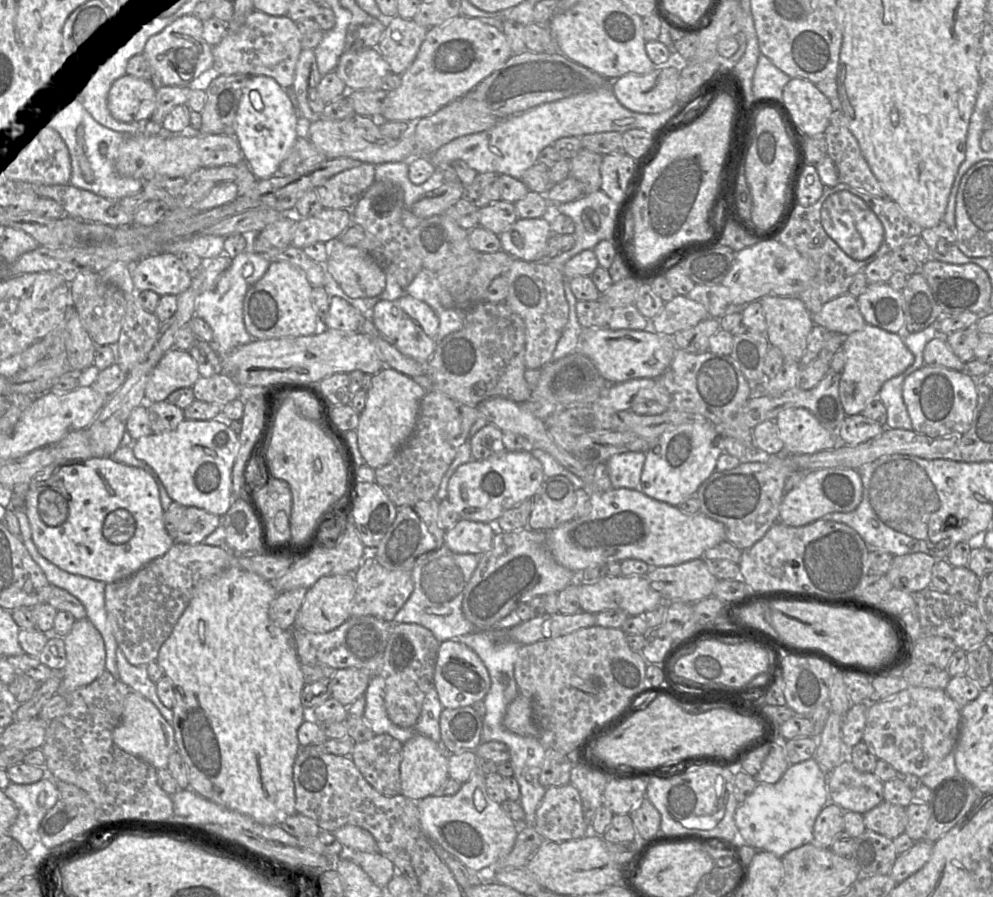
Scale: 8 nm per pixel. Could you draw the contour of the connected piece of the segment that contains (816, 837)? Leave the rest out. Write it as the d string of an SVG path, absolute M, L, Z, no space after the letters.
M829 802L818 815L813 829L813 843L830 848L836 836L844 830L844 811Z

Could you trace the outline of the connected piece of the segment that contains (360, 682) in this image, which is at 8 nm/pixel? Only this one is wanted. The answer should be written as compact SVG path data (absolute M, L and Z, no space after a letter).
M357 668L336 670L331 677L330 698L349 707L358 697L365 694L371 676Z

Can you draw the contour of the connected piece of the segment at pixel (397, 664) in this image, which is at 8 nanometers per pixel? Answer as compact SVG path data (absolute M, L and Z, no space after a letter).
M391 623L379 675L385 681L384 704L389 719L409 728L417 722L427 692L434 687L440 642L427 628L415 623Z

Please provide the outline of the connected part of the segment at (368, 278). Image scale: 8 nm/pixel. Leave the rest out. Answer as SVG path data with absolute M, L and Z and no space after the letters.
M338 238L326 242L326 270L350 298L371 298L386 287L386 273L365 250L348 246Z

